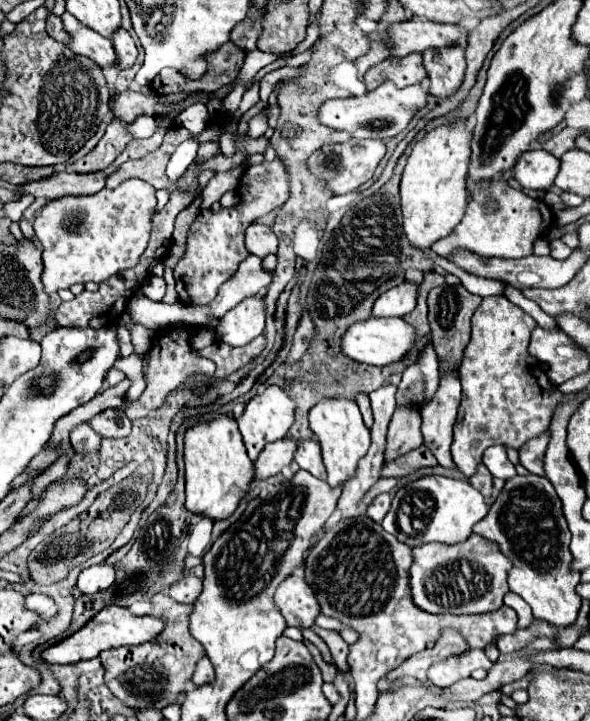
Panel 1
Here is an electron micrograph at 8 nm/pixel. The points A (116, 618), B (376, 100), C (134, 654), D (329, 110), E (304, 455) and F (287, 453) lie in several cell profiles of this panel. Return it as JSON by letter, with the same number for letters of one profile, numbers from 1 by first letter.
{"A":1,"B":2,"C":3,"D":2,"E":4,"F":5}

